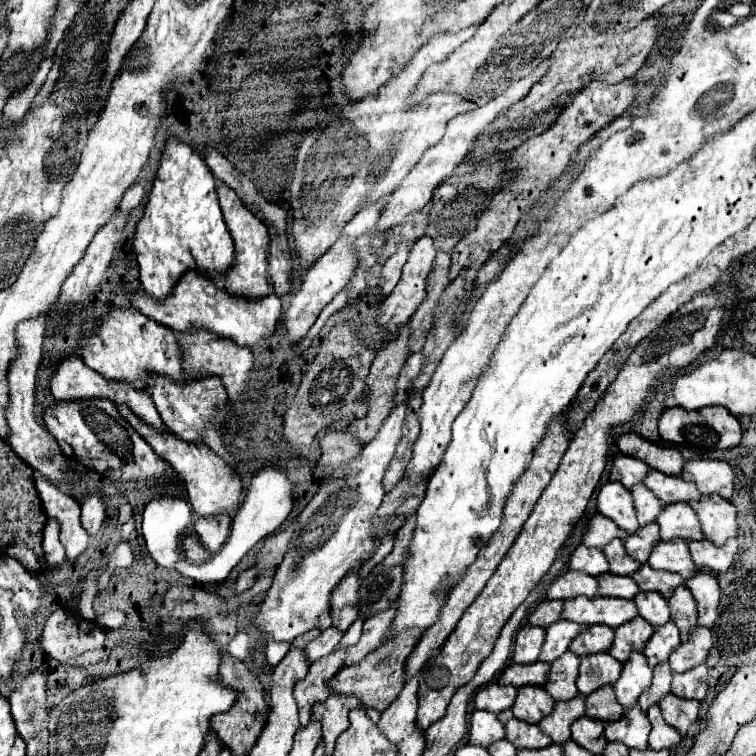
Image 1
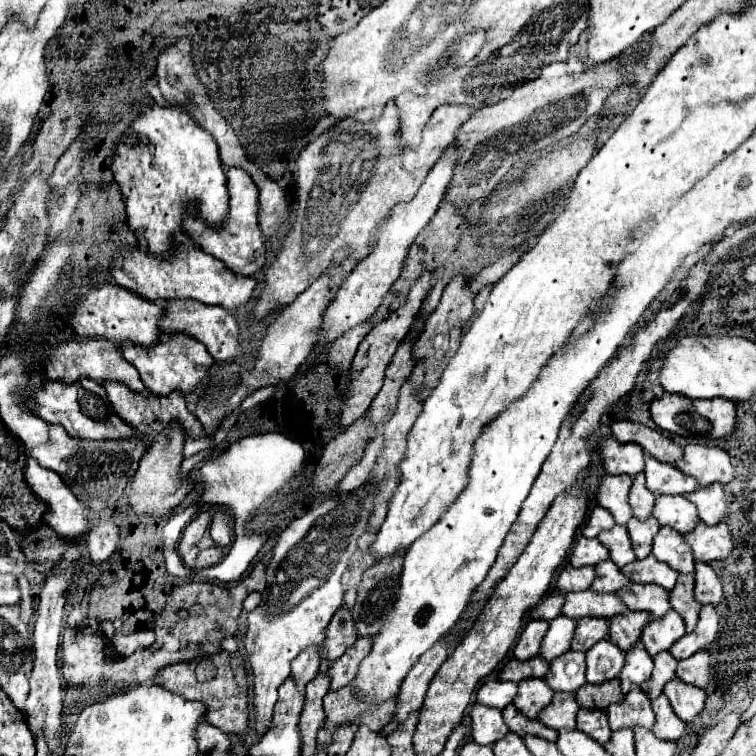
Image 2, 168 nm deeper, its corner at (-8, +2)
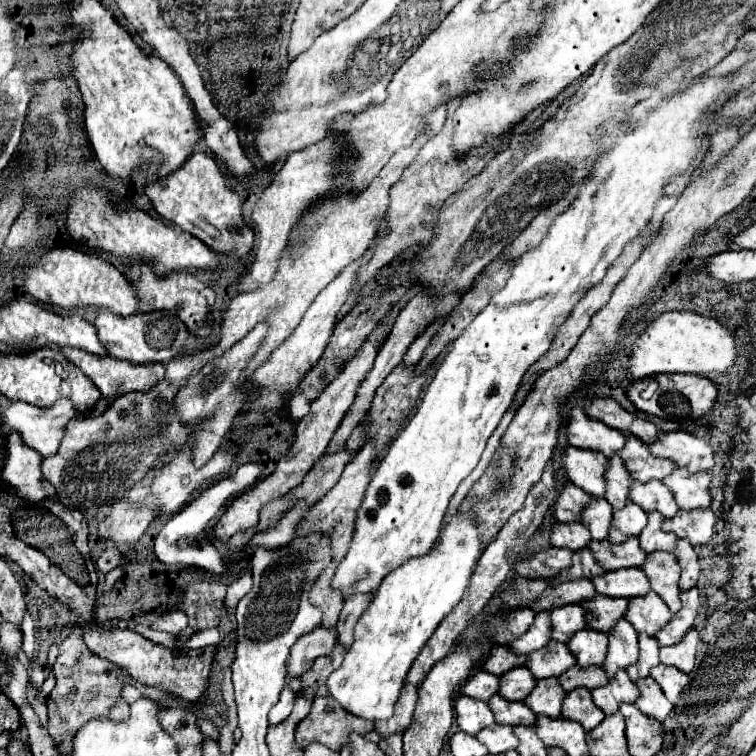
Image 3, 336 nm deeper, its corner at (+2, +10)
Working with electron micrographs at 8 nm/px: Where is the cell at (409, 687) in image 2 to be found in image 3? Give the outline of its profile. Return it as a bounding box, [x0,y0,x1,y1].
[375,684,417,736]

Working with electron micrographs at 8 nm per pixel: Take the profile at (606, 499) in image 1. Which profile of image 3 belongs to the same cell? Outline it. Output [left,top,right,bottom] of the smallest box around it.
[563,446,609,498]

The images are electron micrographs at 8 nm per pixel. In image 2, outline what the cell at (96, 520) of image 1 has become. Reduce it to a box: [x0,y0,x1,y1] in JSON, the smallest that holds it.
[87,522,119,560]

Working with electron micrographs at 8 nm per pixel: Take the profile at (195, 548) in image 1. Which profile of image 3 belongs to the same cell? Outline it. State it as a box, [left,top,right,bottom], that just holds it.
[63,348,165,398]

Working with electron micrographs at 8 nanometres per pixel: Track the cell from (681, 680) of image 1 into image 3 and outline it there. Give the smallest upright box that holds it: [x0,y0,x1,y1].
[661,628,699,674]

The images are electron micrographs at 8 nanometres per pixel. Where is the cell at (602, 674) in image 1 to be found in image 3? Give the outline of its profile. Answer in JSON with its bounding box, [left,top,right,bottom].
[569,628,607,668]

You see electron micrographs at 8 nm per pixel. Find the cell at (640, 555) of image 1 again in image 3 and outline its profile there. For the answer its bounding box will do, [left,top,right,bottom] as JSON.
[609,502,647,544]

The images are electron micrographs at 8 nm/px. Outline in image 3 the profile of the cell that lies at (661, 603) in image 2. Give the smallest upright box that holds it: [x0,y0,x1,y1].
[593,568,651,598]

